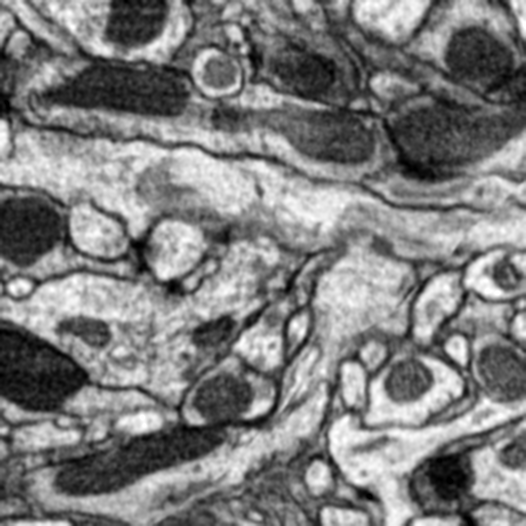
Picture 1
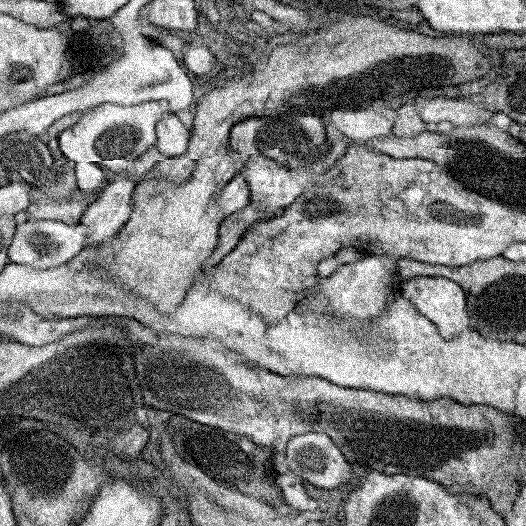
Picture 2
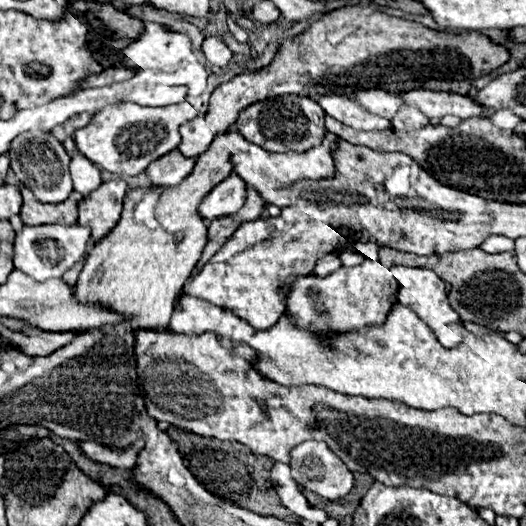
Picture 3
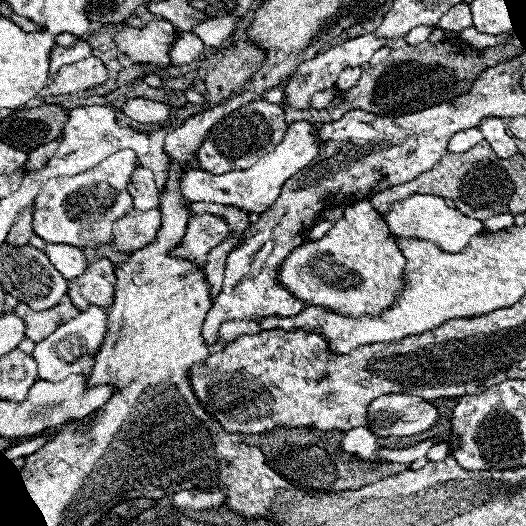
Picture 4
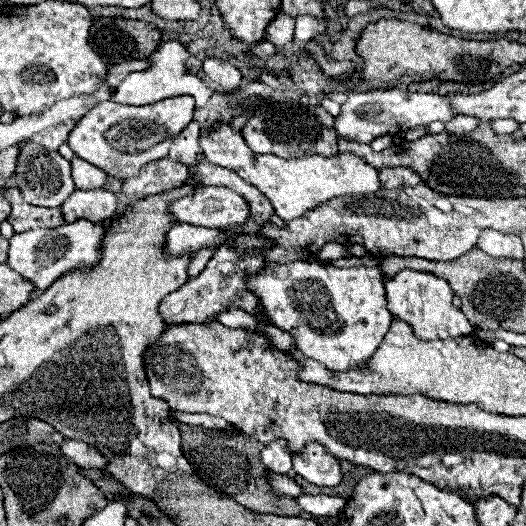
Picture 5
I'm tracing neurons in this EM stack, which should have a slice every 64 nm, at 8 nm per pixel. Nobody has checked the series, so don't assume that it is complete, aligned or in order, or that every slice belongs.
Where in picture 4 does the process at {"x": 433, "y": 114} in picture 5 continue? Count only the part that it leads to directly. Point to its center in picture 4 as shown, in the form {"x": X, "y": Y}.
{"x": 323, "y": 72}

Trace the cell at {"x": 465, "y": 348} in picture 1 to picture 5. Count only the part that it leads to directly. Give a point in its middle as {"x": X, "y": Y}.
{"x": 86, "y": 177}

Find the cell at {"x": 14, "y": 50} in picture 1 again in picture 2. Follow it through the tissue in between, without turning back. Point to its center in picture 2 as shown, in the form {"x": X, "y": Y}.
{"x": 503, "y": 506}

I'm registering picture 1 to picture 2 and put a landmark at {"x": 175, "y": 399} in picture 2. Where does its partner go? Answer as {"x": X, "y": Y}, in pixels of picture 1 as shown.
{"x": 341, "y": 123}

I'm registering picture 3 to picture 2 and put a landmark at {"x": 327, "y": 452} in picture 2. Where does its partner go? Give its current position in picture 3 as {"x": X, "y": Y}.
{"x": 326, "y": 460}

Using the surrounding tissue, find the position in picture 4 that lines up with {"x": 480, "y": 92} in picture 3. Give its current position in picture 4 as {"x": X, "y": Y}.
{"x": 388, "y": 20}

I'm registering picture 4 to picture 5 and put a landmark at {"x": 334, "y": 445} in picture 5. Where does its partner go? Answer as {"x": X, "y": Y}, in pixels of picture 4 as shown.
{"x": 416, "y": 389}

